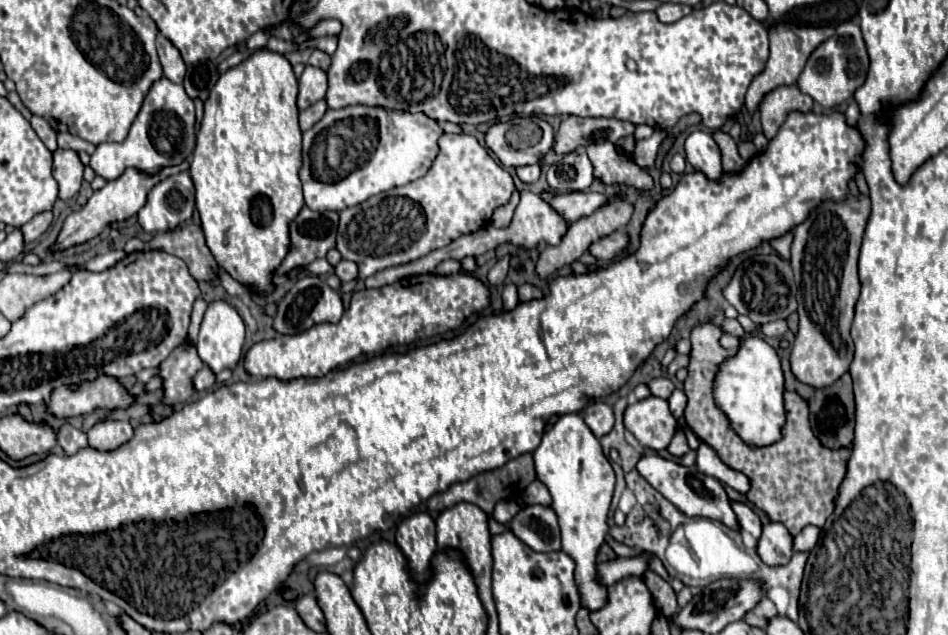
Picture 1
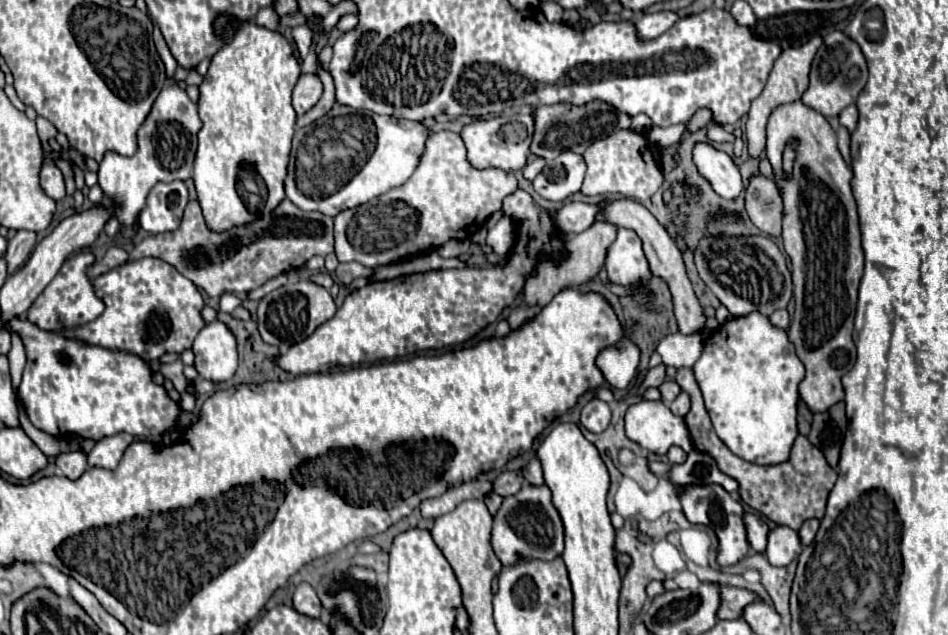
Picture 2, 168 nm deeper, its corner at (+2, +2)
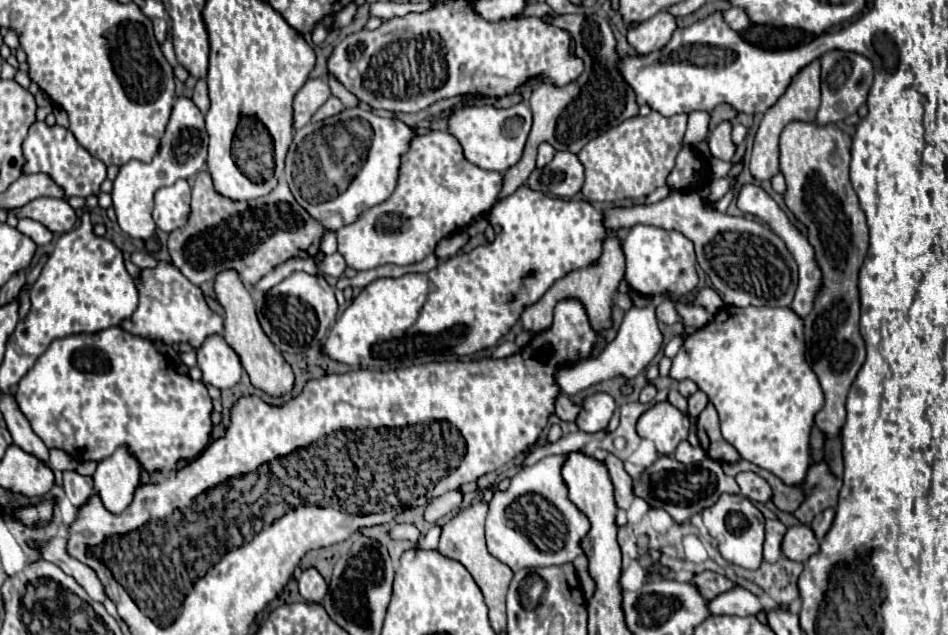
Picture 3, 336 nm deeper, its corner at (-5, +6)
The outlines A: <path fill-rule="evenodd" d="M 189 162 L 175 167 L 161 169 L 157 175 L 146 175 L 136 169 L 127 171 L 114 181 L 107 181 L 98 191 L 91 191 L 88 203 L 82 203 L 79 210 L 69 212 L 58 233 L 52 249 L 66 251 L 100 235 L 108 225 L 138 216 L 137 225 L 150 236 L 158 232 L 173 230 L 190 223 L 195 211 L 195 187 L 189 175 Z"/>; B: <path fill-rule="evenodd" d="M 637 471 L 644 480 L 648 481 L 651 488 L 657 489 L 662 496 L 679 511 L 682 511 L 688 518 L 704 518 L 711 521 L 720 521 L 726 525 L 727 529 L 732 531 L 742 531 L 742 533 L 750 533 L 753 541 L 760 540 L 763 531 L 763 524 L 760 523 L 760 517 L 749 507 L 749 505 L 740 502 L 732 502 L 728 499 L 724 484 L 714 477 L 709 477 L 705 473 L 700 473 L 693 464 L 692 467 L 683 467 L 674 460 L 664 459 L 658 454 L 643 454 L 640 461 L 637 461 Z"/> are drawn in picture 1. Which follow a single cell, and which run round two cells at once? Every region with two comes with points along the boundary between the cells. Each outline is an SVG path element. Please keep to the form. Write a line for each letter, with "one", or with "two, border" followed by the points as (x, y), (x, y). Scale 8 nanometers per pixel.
A: two, border (188, 171), (180, 170), (162, 178), (147, 193), (145, 201), (137, 211), (137, 214)
B: two, border (731, 501), (731, 508), (741, 530)

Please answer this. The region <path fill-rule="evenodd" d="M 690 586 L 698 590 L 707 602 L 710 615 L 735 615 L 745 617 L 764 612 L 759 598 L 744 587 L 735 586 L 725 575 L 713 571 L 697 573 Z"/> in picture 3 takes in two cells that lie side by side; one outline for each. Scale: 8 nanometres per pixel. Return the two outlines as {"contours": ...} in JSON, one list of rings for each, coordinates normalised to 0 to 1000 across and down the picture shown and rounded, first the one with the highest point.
{"contours":[[[[746,898],[735,902],[728,913],[728,923],[732,923],[736,929],[736,935],[739,935],[741,942],[748,948],[748,945],[752,945],[753,939],[769,931],[769,926],[773,926],[775,921],[765,906]]],[[[773,923],[769,931],[753,939],[752,945],[746,948],[746,961],[749,969],[775,969],[786,972],[788,969],[800,969],[806,964],[801,942],[785,924]]]]}

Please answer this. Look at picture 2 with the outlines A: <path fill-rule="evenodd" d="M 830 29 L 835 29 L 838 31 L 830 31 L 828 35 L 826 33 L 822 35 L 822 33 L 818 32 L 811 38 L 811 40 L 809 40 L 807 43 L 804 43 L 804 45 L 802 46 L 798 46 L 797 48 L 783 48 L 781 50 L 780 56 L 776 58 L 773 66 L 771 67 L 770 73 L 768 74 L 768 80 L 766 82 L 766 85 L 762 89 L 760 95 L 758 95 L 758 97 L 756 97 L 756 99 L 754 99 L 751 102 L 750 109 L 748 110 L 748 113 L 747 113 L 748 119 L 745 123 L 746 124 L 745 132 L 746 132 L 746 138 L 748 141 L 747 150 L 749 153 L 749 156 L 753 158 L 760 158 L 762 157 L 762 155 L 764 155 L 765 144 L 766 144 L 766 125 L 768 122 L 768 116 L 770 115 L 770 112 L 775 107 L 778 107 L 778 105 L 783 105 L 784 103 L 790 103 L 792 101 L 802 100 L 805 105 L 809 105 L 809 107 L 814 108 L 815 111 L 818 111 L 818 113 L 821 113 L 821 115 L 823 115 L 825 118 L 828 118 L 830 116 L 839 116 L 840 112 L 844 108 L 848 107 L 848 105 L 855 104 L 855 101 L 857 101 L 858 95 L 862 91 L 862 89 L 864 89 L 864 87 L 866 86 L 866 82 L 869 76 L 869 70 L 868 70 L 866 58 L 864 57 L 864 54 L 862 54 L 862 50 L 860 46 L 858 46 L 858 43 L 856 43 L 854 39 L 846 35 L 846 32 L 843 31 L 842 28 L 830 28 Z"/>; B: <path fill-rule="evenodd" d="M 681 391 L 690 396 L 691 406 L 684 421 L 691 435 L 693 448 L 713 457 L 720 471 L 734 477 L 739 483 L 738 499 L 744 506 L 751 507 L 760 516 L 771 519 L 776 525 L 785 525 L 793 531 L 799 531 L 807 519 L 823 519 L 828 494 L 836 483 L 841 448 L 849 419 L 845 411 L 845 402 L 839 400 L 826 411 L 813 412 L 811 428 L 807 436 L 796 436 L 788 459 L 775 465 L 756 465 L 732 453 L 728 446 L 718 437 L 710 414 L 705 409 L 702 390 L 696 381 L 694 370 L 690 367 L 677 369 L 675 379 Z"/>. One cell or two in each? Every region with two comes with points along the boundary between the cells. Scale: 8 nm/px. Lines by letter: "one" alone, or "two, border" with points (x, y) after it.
A: two, border (823, 35), (822, 42), (810, 63), (808, 84), (801, 94), (801, 99)
B: two, border (807, 436), (825, 460), (835, 469)

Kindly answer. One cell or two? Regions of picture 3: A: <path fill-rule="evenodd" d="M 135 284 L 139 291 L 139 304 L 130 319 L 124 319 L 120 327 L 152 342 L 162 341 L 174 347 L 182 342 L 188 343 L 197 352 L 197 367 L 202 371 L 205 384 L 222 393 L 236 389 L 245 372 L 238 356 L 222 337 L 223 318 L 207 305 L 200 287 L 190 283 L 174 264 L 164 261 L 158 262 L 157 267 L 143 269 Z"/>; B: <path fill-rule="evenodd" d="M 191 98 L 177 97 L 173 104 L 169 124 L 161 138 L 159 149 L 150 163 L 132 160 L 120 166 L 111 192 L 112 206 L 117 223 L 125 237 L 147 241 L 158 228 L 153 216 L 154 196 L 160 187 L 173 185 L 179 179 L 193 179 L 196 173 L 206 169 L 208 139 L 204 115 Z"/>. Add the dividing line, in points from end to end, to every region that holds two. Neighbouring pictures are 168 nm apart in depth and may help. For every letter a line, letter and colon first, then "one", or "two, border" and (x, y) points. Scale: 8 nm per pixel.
A: two, border (221, 336), (213, 334), (195, 349)
B: one

